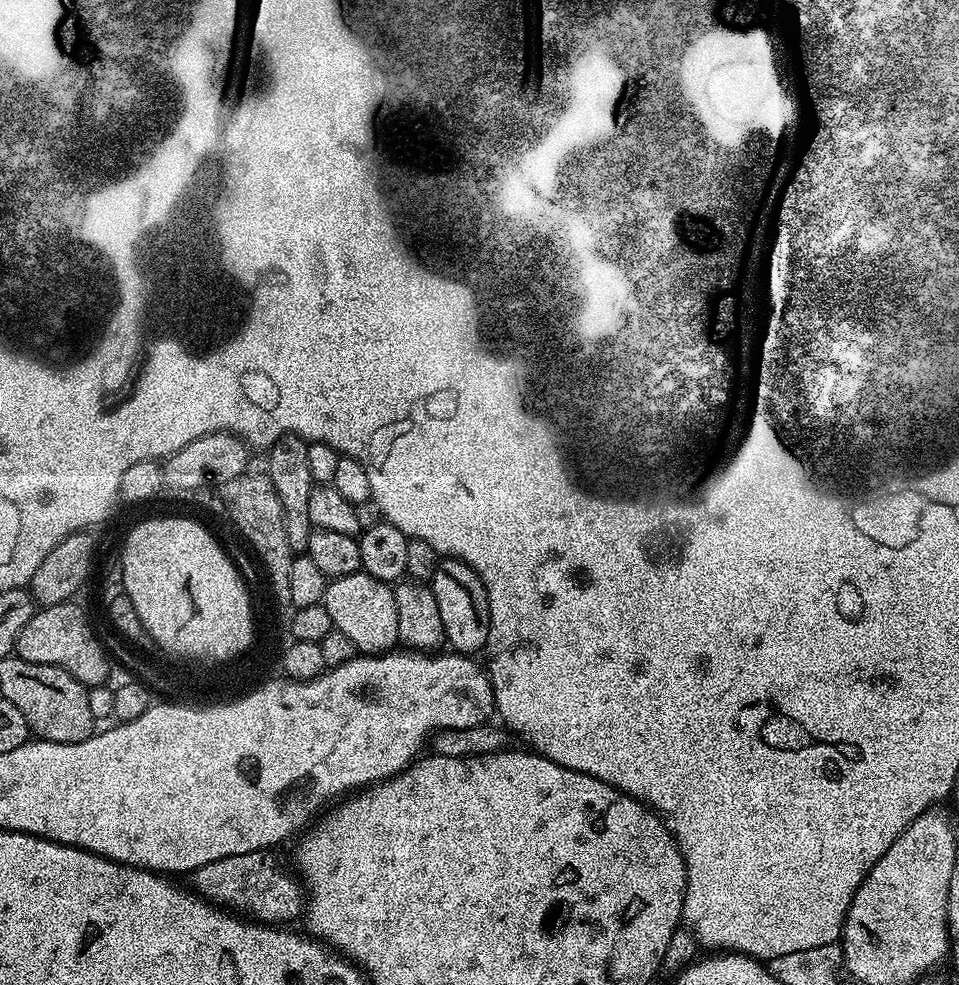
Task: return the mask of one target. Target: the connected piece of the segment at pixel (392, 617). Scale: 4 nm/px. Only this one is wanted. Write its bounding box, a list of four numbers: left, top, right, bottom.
[322,570,398,654]

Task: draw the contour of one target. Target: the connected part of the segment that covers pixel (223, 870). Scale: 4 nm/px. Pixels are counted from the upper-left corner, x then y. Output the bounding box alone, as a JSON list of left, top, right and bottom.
[191,850,306,926]

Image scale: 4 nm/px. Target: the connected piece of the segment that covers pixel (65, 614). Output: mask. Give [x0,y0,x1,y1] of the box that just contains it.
[14,602,110,686]

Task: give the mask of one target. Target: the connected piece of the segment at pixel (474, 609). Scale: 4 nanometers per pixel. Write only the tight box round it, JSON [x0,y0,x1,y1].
[430,558,490,656]

